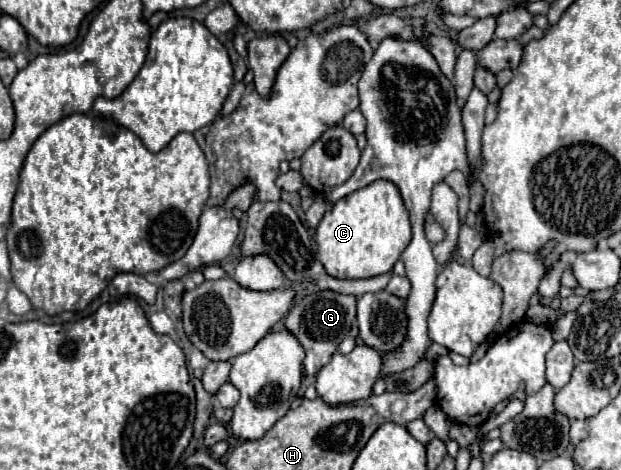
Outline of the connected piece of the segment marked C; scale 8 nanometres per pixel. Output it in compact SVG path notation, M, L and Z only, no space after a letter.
M377 180L341 198L317 226L319 260L335 278L373 278L391 272L407 244L411 242L409 212L403 206L397 186Z

